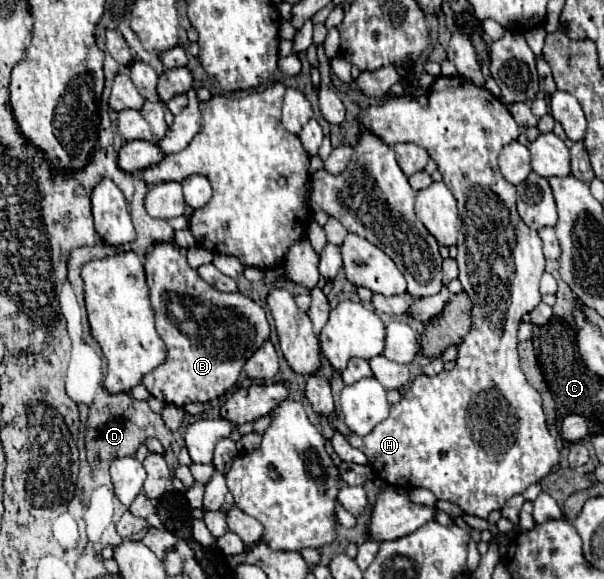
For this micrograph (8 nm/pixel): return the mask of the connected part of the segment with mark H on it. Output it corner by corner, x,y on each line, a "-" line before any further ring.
436,77
436,83
430,87
428,91
428,103
422,105
418,103
418,99
414,97
396,97
396,99
390,99
386,101
384,105
376,105
376,107
366,107
362,113
360,113
360,119
362,123
366,125
366,129
374,131
384,143
388,145
396,145
396,143
416,143
420,147
424,147
430,155
430,159
436,161
438,165
438,171
442,173
444,177
444,183
446,187
454,193
456,201
458,201
458,211
460,211
460,219
462,219
462,227
460,227
460,235
458,235
458,267
460,267
460,283
464,287
464,291
468,293
468,297
472,299
472,327
470,327
470,333
464,337
464,341
460,343
460,351
458,351
458,359
456,359
456,365
452,371
442,371
434,377
426,377
426,375
418,375
414,381
412,381
412,387
408,387
402,395
402,399
398,403
392,405
390,409
390,417
386,421
382,421
370,435
350,435
348,437
348,443
356,449
360,449
366,457
368,457
368,465
370,469
376,473
376,477
388,485
396,485
400,489
408,489
408,487
424,487
428,491
432,491
436,495
436,499
444,499
444,501
450,501
450,503
456,503
464,513
468,515
476,515
476,517
482,517
486,519
490,515
490,511
494,509
502,509
502,505
512,497
512,495
518,495
518,493
524,493
526,487
530,487
532,483
540,483
546,475
550,475
550,471
560,465
560,451
556,447
556,439
554,435
548,431
546,427
546,417
544,417
544,411
542,411
542,397
540,393
526,381
522,369
520,369
520,361
518,361
518,353
516,353
516,345
518,345
518,325
522,321
522,317
526,313
530,313
538,303
540,303
540,291
538,291
538,283
540,283
540,277
544,273
544,255
542,255
542,241
538,239
538,233
536,231
530,231
522,219
518,219
518,211
514,207
516,199
514,199
514,185
510,185
500,169
498,169
498,153
500,149
504,147
504,143
510,143
514,141
518,135
520,135
520,129
518,129
518,123
514,121
514,117
510,115
510,111
502,105
502,101
498,101
498,97
494,97
488,89
484,87
478,87
462,77

